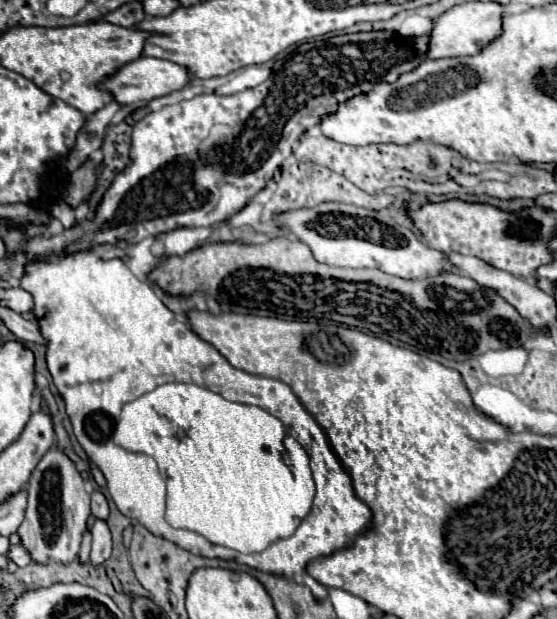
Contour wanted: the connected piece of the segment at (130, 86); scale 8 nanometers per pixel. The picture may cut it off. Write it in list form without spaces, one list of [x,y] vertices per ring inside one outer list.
[[[140,58],[140,60],[134,60],[126,66],[122,66],[114,76],[110,76],[106,82],[104,82],[104,88],[110,90],[116,98],[116,102],[120,104],[132,104],[132,102],[150,102],[152,98],[158,98],[158,96],[166,96],[174,90],[182,90],[186,88],[190,82],[192,82],[194,74],[176,64],[176,62],[170,62],[170,60],[160,60],[160,58]]]

